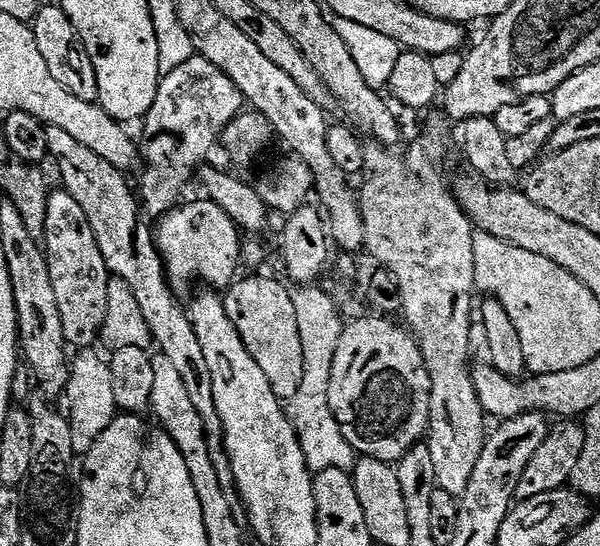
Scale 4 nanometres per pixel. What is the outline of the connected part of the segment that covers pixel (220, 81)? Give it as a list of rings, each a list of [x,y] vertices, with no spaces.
[[[191,57],[185,64],[179,64],[175,72],[162,77],[155,100],[143,119],[145,171],[141,174],[139,198],[144,213],[146,210],[153,220],[160,220],[182,201],[181,193],[189,177],[192,174],[194,177],[213,145],[222,141],[227,124],[242,113],[245,105],[245,97],[235,88],[231,76],[215,68],[206,58]]]

